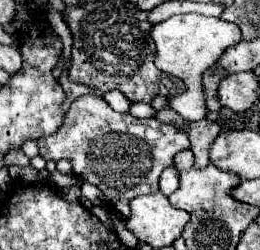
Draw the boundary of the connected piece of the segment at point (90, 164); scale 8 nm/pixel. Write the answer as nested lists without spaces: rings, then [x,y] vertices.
[[[93,94],[77,98],[67,110],[61,128],[37,142],[45,160],[71,160],[75,176],[95,184],[125,218],[131,214],[129,202],[135,196],[159,190],[161,172],[173,166],[177,152],[191,148],[185,128],[175,128],[155,118],[139,120],[129,112],[115,112],[103,98]]]

